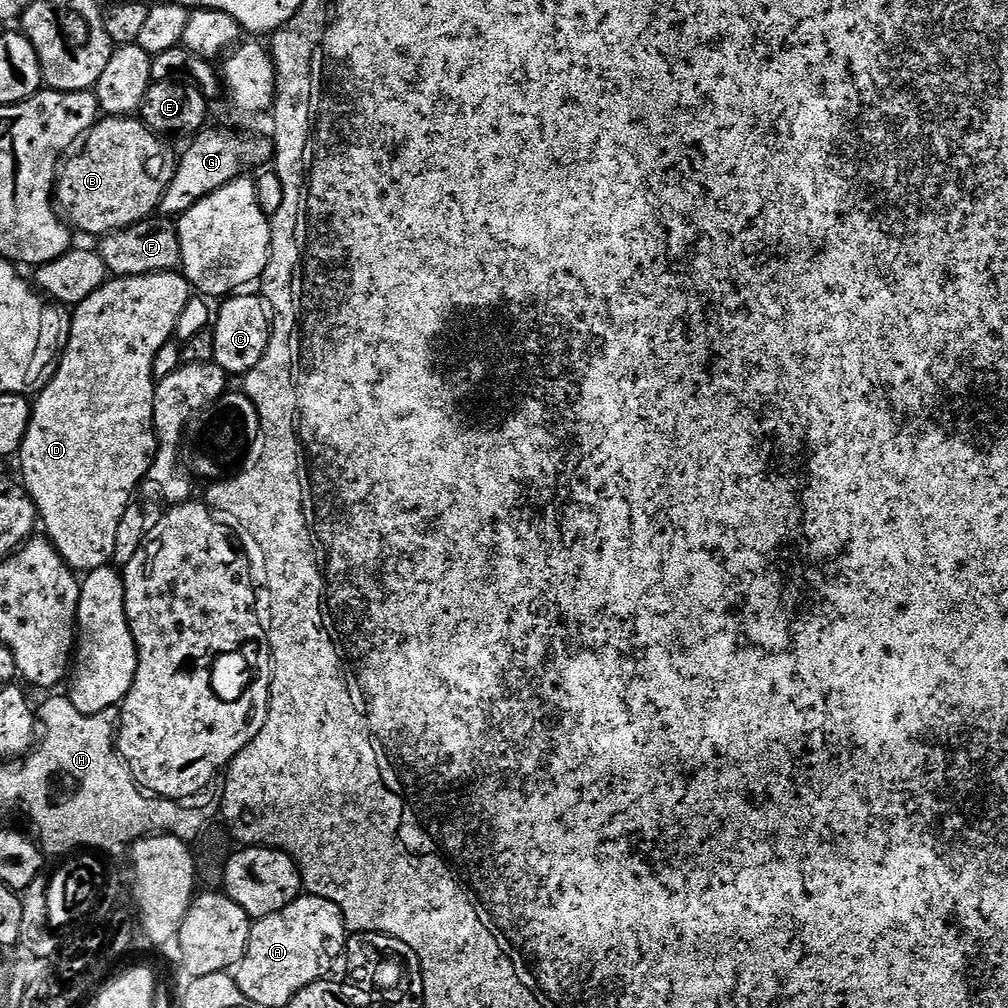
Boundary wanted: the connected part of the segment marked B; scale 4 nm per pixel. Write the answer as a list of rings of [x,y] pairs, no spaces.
[[[135,115],[104,116],[97,119],[95,126],[83,137],[84,149],[77,156],[69,155],[58,173],[54,200],[62,209],[67,223],[77,233],[85,232],[88,236],[103,238],[110,232],[117,232],[149,219],[159,209],[162,198],[175,176],[178,161],[163,143],[167,144]]]

